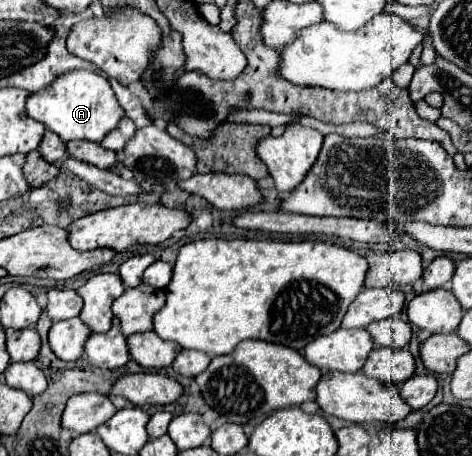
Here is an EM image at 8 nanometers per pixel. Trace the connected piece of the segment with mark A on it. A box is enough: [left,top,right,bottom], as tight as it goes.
[28,71,124,143]

